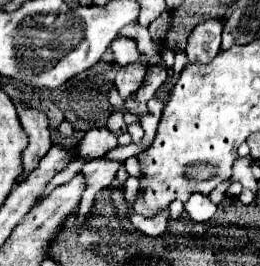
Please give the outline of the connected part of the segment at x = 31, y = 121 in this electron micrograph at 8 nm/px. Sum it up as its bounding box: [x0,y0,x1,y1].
[17,107,51,183]

